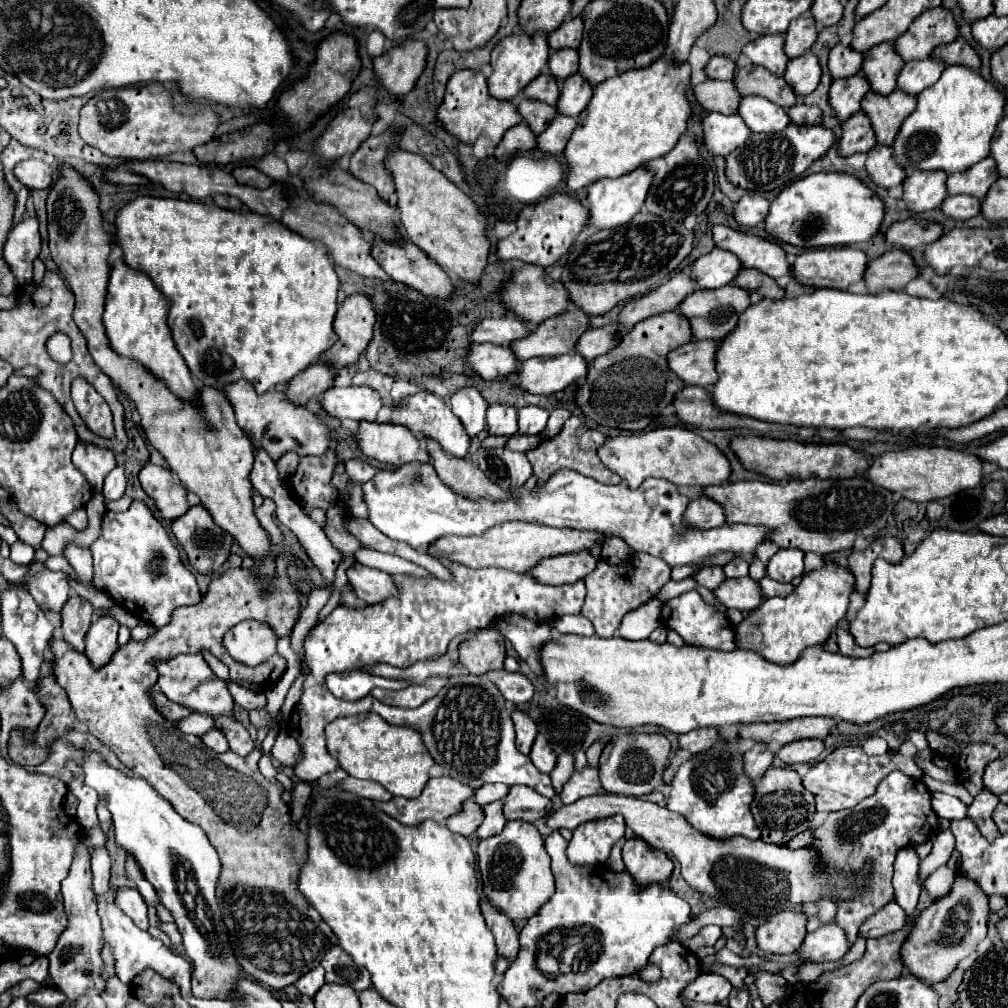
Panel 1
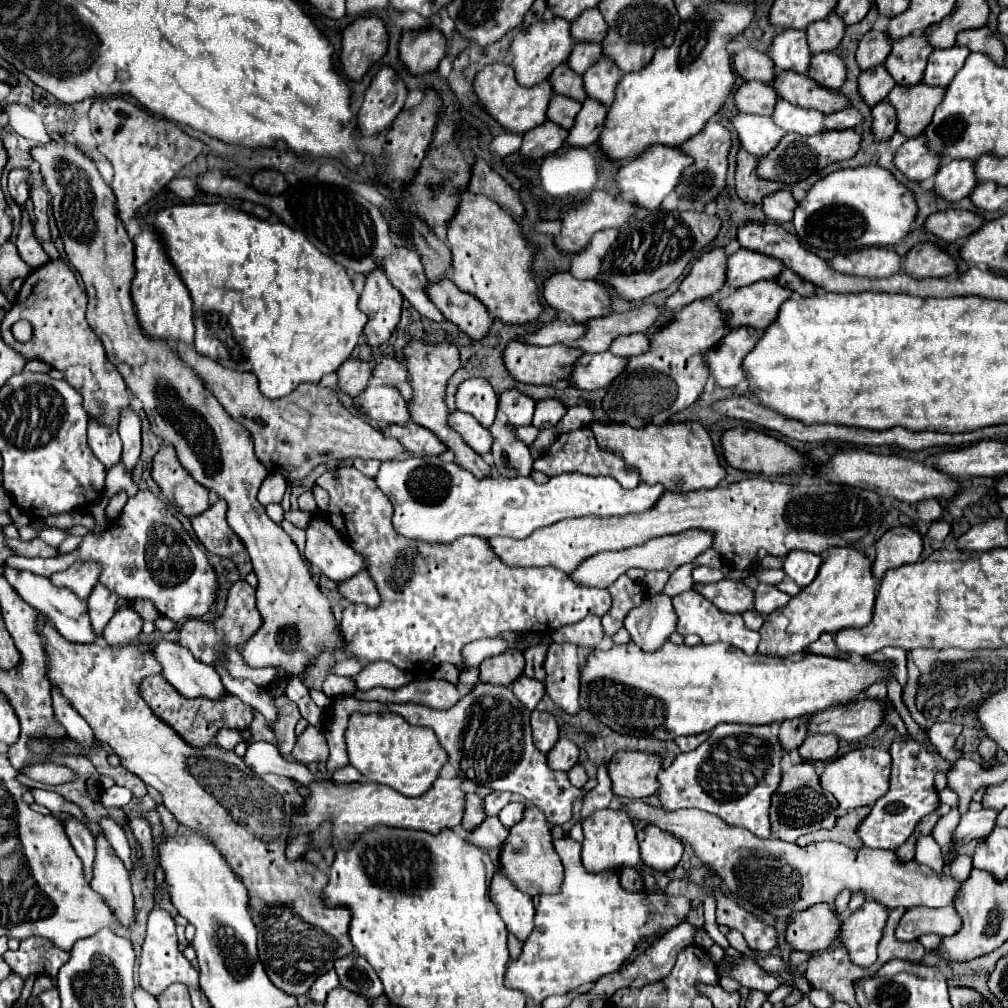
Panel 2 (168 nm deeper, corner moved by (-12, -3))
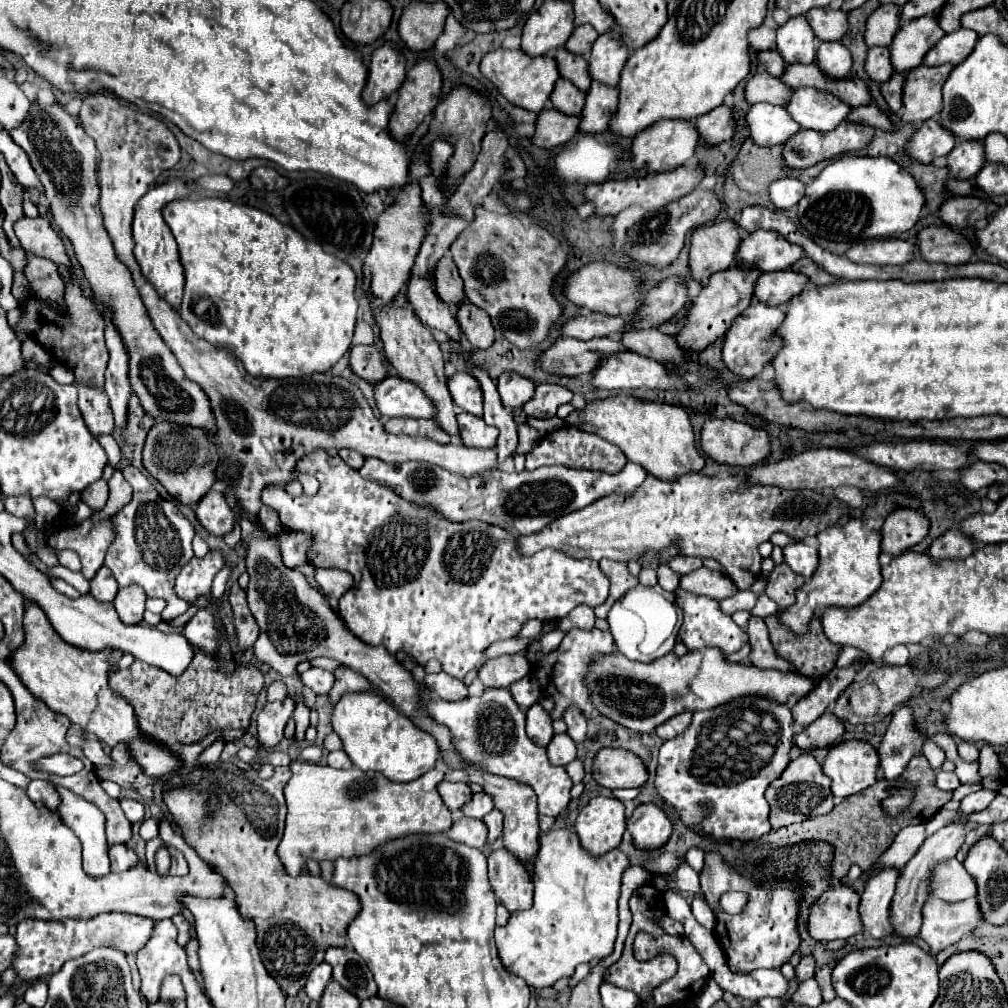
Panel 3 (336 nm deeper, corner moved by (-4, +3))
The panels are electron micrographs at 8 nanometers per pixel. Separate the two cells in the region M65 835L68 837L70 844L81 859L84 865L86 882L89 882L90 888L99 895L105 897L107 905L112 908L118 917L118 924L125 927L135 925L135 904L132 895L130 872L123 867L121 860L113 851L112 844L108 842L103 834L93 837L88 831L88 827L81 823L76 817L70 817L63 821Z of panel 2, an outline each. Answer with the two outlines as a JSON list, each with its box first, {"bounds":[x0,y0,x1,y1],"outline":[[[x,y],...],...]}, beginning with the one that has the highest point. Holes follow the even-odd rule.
[{"bounds":[63,817,95,882],"outline":[[[70,817],[63,821],[65,835],[84,865],[86,882],[90,882],[92,876],[93,859],[95,858],[94,837],[88,831],[88,827],[76,817]]]},{"bounds":[90,834,135,927],"outline":[[[101,834],[94,837],[94,841],[95,858],[90,888],[105,897],[107,905],[118,917],[118,924],[132,927],[135,925],[135,900],[130,872],[123,867],[108,838]]]}]

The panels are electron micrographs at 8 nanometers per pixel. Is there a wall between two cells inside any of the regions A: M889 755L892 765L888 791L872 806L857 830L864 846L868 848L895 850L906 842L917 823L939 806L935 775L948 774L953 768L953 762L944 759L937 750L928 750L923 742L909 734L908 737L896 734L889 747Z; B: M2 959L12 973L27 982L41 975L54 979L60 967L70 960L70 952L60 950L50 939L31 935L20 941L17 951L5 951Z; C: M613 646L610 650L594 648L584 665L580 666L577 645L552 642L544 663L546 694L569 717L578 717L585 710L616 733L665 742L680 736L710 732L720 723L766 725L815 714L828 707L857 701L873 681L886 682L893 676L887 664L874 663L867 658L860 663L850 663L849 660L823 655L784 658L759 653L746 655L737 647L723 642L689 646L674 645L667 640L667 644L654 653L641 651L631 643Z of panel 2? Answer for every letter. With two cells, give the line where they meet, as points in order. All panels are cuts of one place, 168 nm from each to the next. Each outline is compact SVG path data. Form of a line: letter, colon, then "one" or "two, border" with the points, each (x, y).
A: one
B: one
C: two, border (581, 666), (579, 669), (580, 686), (578, 700), (583, 709)

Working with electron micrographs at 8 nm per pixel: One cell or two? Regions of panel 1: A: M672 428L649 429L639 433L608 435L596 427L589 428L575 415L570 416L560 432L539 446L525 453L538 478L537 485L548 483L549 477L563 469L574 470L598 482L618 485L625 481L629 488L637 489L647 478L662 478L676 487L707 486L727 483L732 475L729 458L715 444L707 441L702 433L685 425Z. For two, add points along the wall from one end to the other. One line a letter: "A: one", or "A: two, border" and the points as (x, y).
A: two, border (608, 435), (598, 448), (598, 457), (623, 480)

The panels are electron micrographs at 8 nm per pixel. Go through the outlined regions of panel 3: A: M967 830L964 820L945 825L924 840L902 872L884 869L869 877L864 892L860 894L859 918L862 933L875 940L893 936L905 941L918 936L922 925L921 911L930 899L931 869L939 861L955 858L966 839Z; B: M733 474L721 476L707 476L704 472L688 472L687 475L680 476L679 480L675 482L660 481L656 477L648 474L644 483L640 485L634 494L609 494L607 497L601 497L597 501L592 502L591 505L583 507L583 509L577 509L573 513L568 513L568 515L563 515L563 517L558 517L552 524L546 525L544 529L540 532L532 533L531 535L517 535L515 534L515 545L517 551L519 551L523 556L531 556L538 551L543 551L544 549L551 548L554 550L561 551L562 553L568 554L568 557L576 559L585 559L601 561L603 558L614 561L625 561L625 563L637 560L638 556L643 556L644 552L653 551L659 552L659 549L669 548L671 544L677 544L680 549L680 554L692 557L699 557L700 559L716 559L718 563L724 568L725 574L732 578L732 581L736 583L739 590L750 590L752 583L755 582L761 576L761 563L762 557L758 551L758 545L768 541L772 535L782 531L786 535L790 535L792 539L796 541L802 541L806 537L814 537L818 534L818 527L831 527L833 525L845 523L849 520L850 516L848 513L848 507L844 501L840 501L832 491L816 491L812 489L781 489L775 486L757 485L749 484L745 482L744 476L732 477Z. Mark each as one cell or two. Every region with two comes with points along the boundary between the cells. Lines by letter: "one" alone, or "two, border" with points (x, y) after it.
A: two, border (899, 872), (888, 908), (891, 935)
B: one

